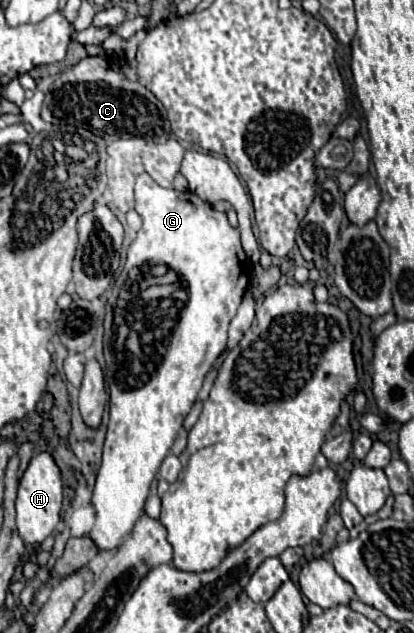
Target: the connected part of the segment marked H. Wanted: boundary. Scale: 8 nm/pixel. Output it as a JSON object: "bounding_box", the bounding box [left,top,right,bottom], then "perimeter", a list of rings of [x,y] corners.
{"bounding_box":[16,452,64,544],"perimeter":[[[38,452],[32,456],[24,476],[18,484],[18,498],[16,498],[16,524],[22,540],[26,544],[36,544],[46,540],[56,524],[60,522],[60,510],[64,500],[64,488],[62,488],[62,474],[56,466],[54,458],[48,452]]]}

